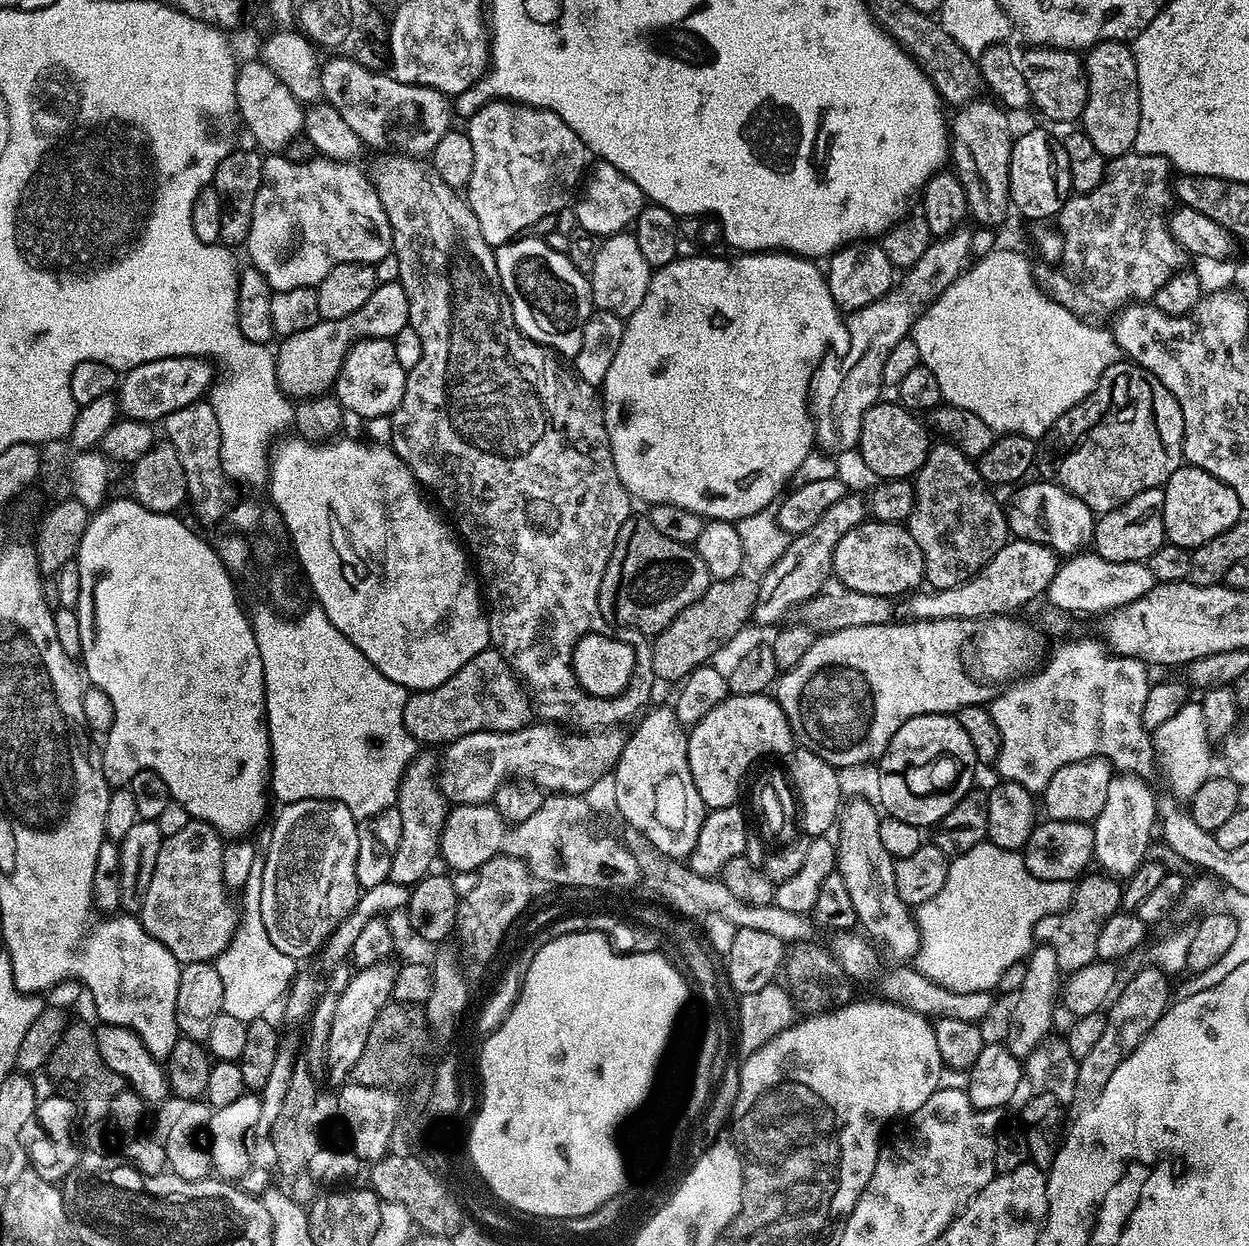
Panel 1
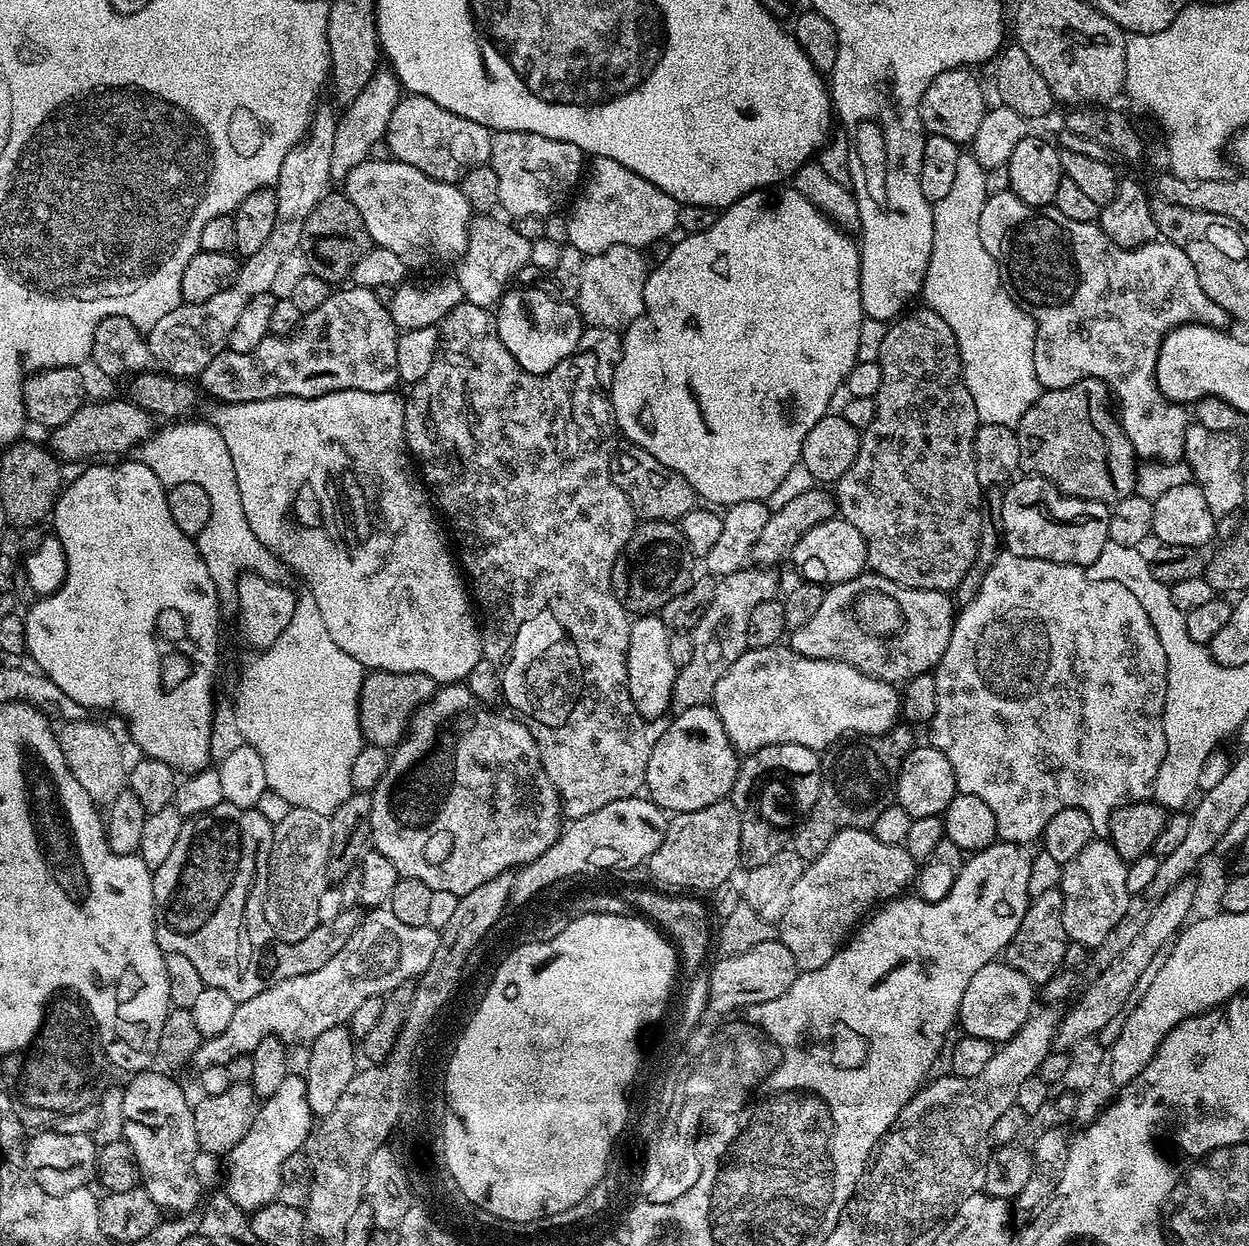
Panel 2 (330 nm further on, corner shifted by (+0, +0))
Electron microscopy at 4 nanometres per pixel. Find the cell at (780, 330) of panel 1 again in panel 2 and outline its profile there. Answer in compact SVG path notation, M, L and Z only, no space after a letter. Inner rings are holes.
M780 186L775 190L761 190L746 194L741 200L731 204L729 208L723 209L719 213L717 221L714 222L714 226L710 227L710 230L689 235L686 238L686 242L672 246L670 258L666 258L666 262L655 265L649 271L648 281L644 283L644 313L630 327L623 329L622 332L624 341L622 358L618 362L616 373L610 385L610 403L614 424L618 429L619 435L621 432L628 444L637 444L642 450L654 454L654 458L658 458L658 462L662 462L662 466L666 466L670 471L682 474L682 478L686 478L686 482L690 482L690 486L696 491L697 497L709 505L727 506L729 504L737 504L738 502L768 501L770 494L774 494L774 489L782 482L782 478L786 478L786 474L790 474L790 470L794 470L794 466L800 463L800 451L802 450L802 442L806 442L806 434L810 434L810 430L814 430L814 426L823 416L829 415L831 408L828 407L831 406L832 399L836 396L836 391L841 391L844 388L844 380L848 377L850 370L857 361L856 355L858 354L860 327L866 317L864 315L864 307L860 301L860 250L857 241L853 237L851 240L848 236L851 235L845 229L836 227L801 192L797 192L795 187Z

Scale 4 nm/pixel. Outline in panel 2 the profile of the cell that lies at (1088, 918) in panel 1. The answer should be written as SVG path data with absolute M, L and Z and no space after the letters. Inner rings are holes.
M1059 887L1031 897L1026 914L1022 918L1022 926L1018 926L1014 938L1002 953L1007 964L1014 966L1014 970L1022 970L1022 974L1026 974L1026 978L1030 978L1033 985L1044 985L1048 979L1054 978L1057 972L1061 971L1063 954L1070 943L1066 926L1062 926L1063 909L1064 895Z

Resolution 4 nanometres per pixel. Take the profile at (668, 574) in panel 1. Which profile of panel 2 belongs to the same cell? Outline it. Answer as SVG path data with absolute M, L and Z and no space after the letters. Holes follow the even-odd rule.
M646 520L637 523L632 536L628 539L626 549L626 560L628 556L628 600L626 596L626 607L632 614L656 614L660 609L670 602L670 598L678 598L692 585L694 571L692 572L692 563L694 557L689 550L688 544L684 541L683 534L675 523L667 520Z

